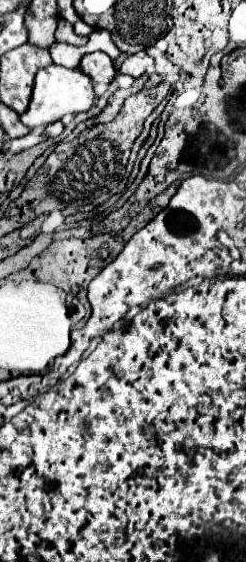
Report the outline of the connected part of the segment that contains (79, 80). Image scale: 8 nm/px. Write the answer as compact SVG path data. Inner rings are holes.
M48 66L42 68L36 74L36 82L34 84L44 84L44 88L36 86L32 92L32 100L28 104L28 110L24 114L20 114L20 122L24 122L24 126L28 126L30 130L40 128L40 126L48 126L56 120L60 120L66 114L78 114L78 112L86 112L92 104L94 104L94 86L92 80L82 74L80 70L68 70L64 66Z

